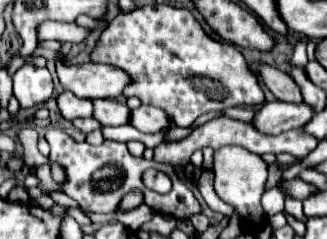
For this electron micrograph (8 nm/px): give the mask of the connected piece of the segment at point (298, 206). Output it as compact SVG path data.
M286 201L286 207L284 207L284 213L296 217L298 221L306 223L306 215L302 213L302 203L300 201Z

